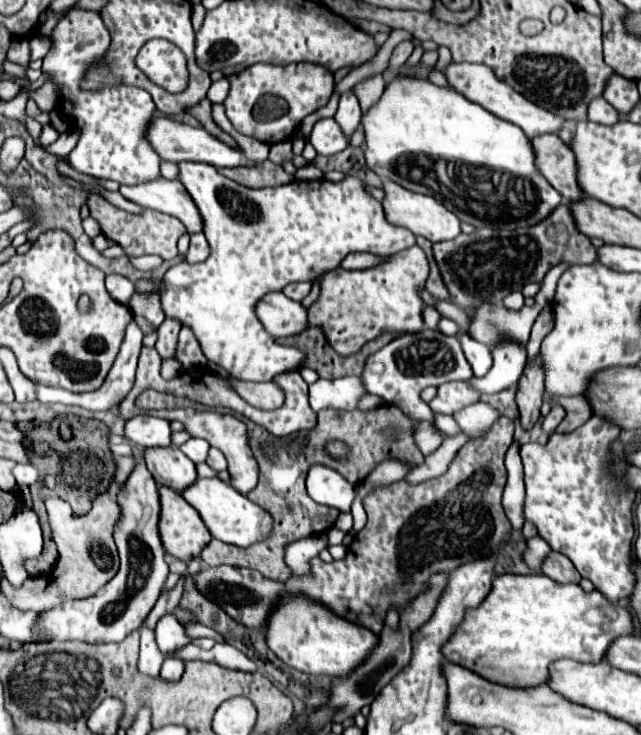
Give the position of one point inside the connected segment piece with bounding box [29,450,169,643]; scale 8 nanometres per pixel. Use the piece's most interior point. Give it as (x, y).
(120, 607)

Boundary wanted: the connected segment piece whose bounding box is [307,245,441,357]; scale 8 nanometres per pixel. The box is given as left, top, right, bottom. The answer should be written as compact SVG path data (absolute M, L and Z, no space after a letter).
M417 245L393 255L377 269L347 271L343 267L337 267L333 271L325 271L317 277L321 293L307 311L307 325L319 327L329 345L341 357L355 355L367 341L387 331L417 333L419 329L423 329L423 323L425 327L437 329L441 315L433 307L423 309L423 303L419 299L419 289L425 285L427 275L429 265L425 253Z

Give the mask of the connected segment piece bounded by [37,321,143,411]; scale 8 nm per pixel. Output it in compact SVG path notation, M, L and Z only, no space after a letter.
M135 321L129 323L127 327L127 333L125 333L125 341L121 345L121 351L115 359L115 365L111 367L105 383L97 389L97 391L91 391L91 393L69 393L65 389L57 389L57 387L45 387L45 385L37 385L37 399L39 401L45 401L45 403L65 403L65 405L79 405L79 407L85 407L85 409L99 409L99 411L107 411L115 405L119 405L127 393L131 391L133 387L133 381L135 381L135 369L137 369L137 357L139 357L139 351L141 351L141 339L143 339L143 333L141 329L137 327Z

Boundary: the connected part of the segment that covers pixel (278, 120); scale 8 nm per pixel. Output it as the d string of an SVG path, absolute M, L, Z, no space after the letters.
M257 63L235 75L229 75L229 95L223 101L227 119L241 133L267 145L293 139L303 117L325 107L333 93L333 73L315 63L267 65Z

